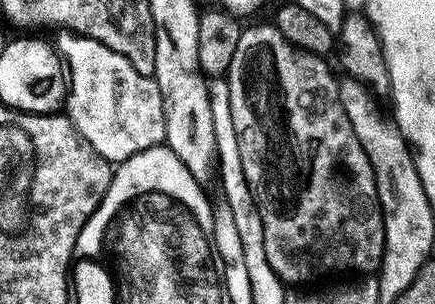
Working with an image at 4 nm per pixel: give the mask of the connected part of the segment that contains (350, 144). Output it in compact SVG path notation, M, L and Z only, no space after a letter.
M273 25L247 26L236 45L236 53L232 53L228 72L232 125L236 125L236 141L240 141L240 165L244 165L244 177L248 181L254 204L260 213L260 221L264 225L264 253L268 253L268 265L272 265L272 269L287 285L310 283L317 275L330 275L333 271L359 271L359 276L370 277L381 267L384 257L385 219L378 200L374 170L353 132L352 121L344 113L344 107L340 103L339 80L334 79L326 62L323 56L302 51L296 44L290 43L288 37Z

